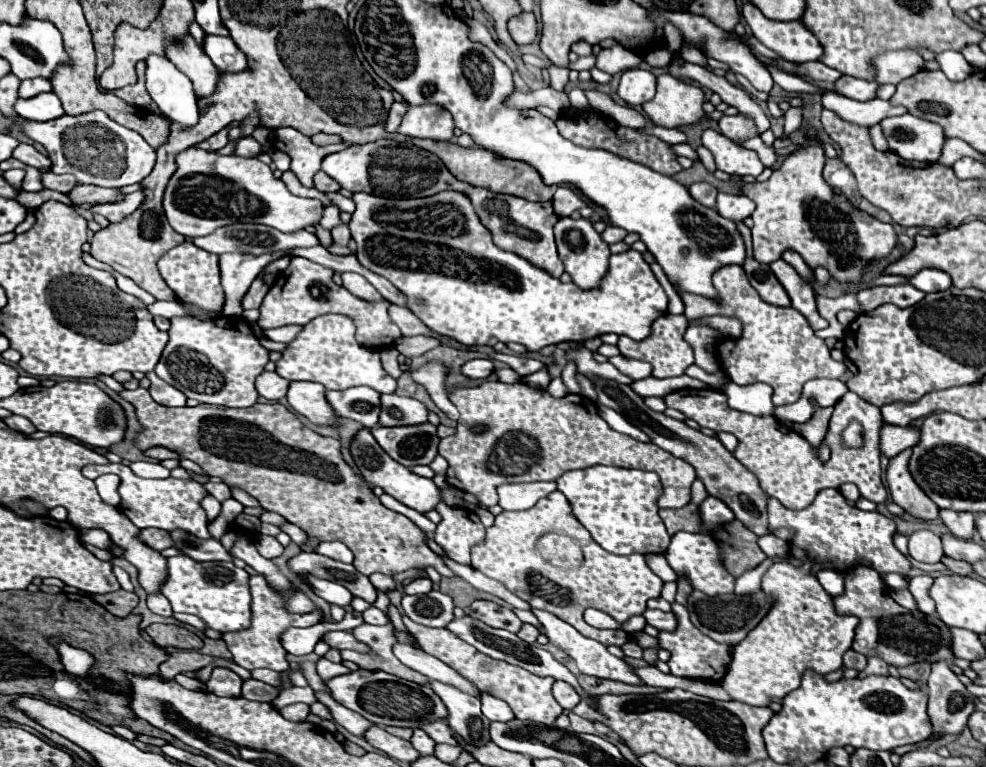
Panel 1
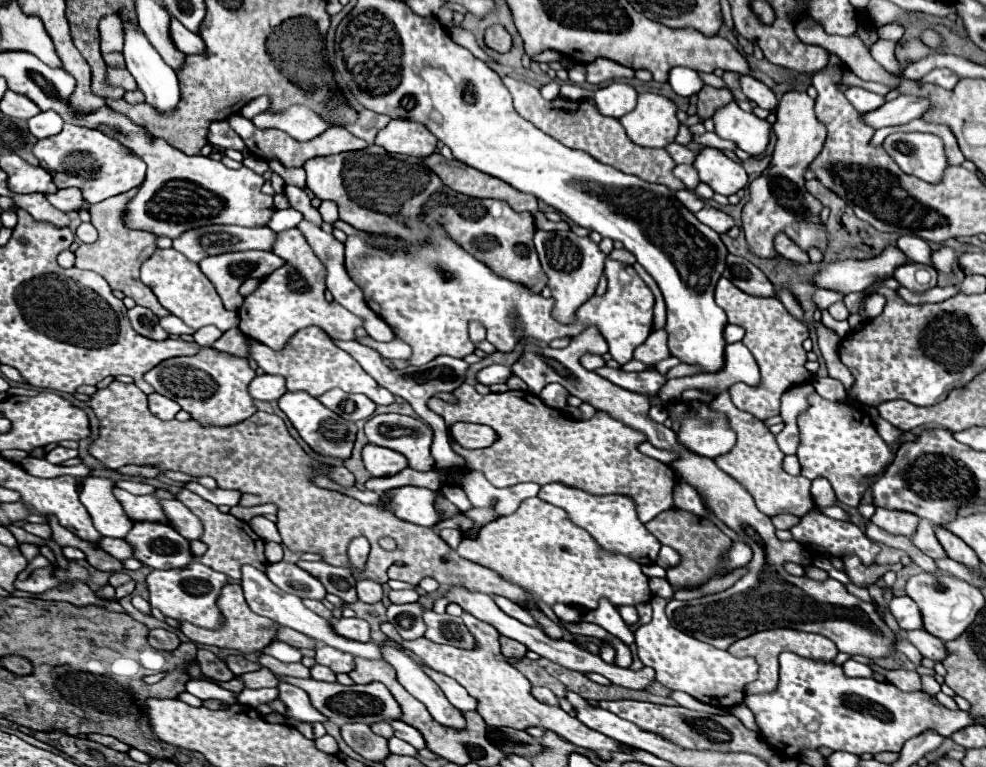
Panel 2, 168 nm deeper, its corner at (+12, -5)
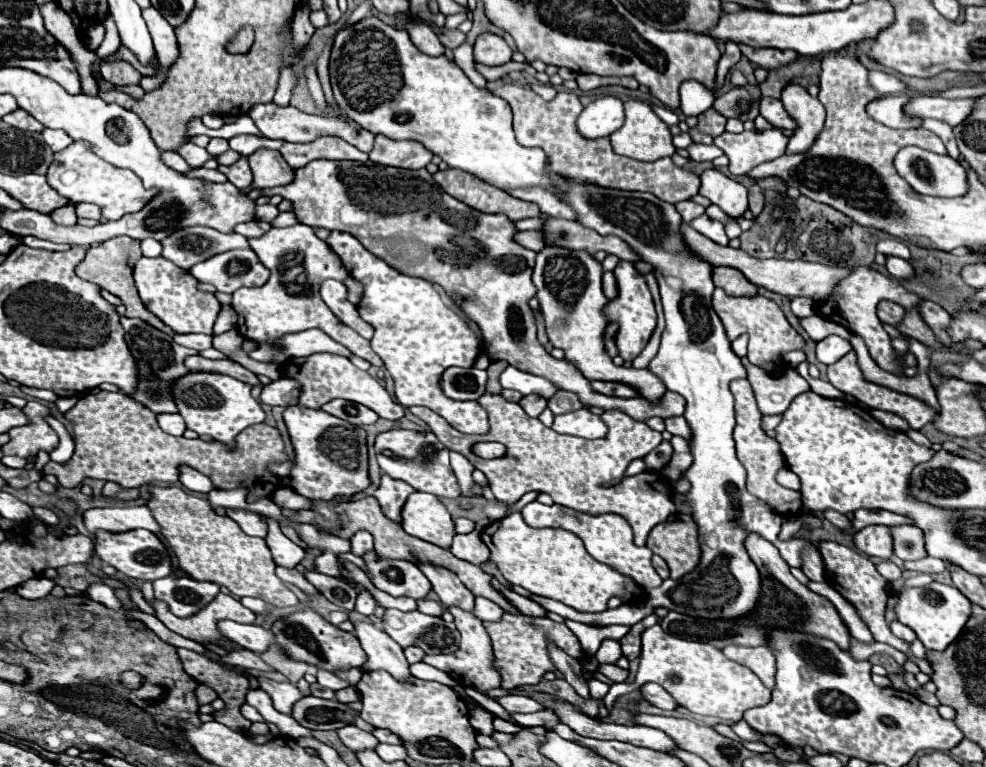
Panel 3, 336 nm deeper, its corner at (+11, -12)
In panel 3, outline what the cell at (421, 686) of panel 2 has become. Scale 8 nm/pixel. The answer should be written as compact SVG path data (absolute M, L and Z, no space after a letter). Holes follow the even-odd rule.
M354 622L354 636L368 654L368 662L362 666L364 670L386 670L398 680L410 676L402 648L384 630L370 622Z

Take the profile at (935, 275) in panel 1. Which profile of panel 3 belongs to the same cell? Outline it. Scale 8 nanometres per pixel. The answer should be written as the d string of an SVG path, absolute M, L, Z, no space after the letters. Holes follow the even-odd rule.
M886 256L886 270L894 276L894 278L912 278L914 276L914 268L908 260L902 260L898 256Z

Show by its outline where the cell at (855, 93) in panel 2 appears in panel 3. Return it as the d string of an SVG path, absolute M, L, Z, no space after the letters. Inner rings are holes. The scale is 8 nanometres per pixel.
M896 94L896 96L886 96L876 102L868 104L868 114L890 128L920 128L922 118L908 118L904 114L904 106L910 102L910 96L906 94Z

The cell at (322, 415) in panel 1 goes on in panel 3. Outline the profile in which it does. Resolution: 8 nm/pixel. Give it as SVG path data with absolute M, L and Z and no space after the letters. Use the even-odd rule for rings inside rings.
M288 406L284 410L284 422L294 446L294 466L290 470L290 488L308 498L312 502L312 508L316 514L320 514L320 518L314 522L314 526L320 532L330 534L332 530L340 530L346 522L346 514L340 508L342 502L352 500L354 494L358 492L366 492L368 486L372 484L368 478L368 448L366 448L366 432L360 426L352 426L336 416L326 414L324 410L312 410L312 408L304 408L304 406Z

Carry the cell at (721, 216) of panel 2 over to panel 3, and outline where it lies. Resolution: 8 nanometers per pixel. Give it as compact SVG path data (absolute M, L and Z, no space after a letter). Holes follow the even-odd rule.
M706 214L694 218L694 220L690 222L690 226L692 226L694 230L698 230L700 234L704 234L706 238L710 238L712 242L716 242L716 244L722 244L722 246L728 244L728 236L726 236L726 232L724 232L724 226L722 226L720 222L716 222L716 220L710 220Z

